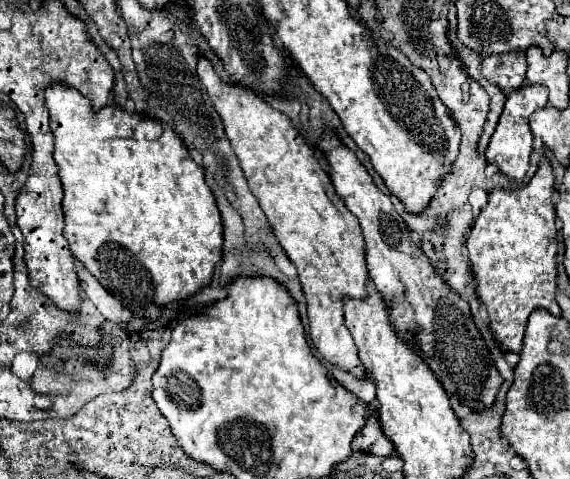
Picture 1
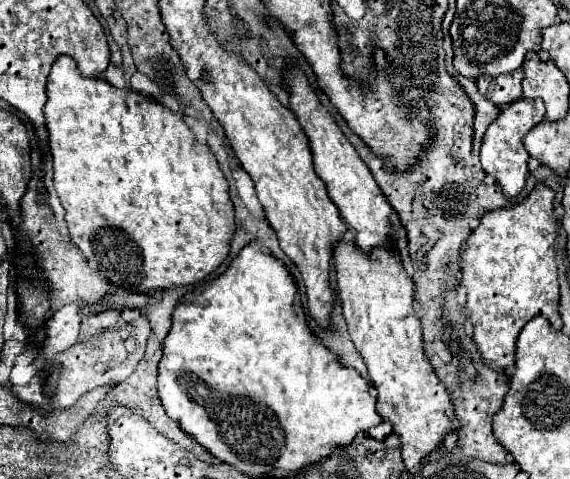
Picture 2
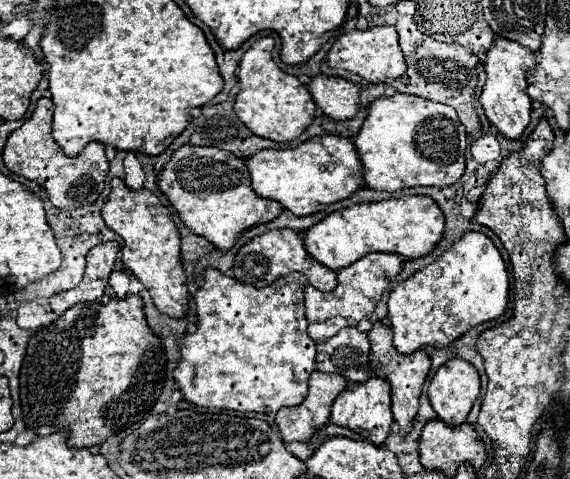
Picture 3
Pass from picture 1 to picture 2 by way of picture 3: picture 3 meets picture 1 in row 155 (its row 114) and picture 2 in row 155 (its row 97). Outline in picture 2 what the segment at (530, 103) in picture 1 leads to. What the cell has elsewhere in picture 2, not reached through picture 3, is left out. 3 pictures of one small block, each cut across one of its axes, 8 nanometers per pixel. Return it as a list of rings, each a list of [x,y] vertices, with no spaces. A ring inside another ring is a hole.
[[[516,100],[508,108],[504,108],[498,118],[488,126],[482,148],[480,148],[480,162],[486,174],[494,176],[496,184],[502,188],[506,198],[516,198],[524,188],[528,176],[528,152],[524,150],[524,136],[544,120],[544,102],[542,100]]]

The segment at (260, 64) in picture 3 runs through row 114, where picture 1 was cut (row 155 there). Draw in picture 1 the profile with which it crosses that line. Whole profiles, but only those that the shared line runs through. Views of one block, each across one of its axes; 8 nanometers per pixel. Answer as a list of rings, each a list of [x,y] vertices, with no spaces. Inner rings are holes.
[[[204,58],[198,60],[198,76],[224,122],[226,136],[240,160],[252,194],[258,198],[274,236],[298,270],[308,300],[310,336],[314,346],[330,364],[356,378],[366,378],[358,348],[344,326],[344,300],[364,300],[368,294],[366,248],[358,220],[334,192],[330,176],[324,174],[316,154],[298,130],[292,128],[286,114],[274,110],[256,92],[222,82],[212,64]]]

